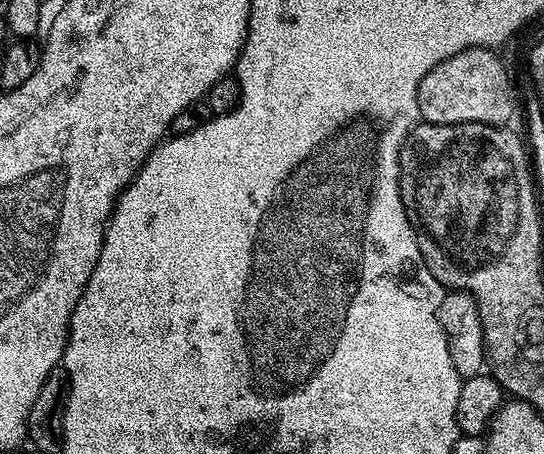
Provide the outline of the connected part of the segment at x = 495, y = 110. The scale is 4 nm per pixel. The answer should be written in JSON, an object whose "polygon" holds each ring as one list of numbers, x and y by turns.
{"polygon":[[468,47,437,63,423,77,417,87,421,119,426,123,462,123,464,119,501,119,507,121,515,114,513,108,513,87,505,72,504,62,488,47]]}

